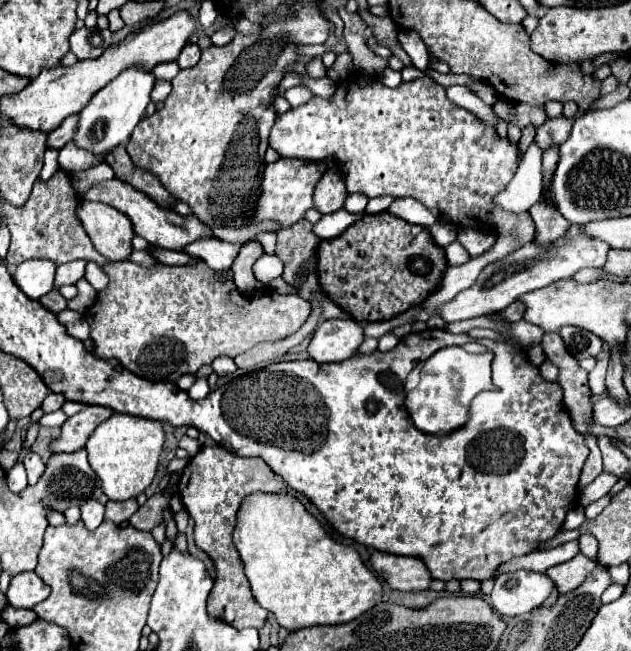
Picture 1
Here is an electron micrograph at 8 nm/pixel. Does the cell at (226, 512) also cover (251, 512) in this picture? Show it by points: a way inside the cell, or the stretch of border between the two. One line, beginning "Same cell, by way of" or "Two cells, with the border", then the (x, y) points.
Two cells, with the border (253, 592), (250, 582), (246, 577), (241, 557), (233, 542), (237, 514), (239, 514), (243, 502), (250, 495), (257, 492), (269, 494), (288, 492)

